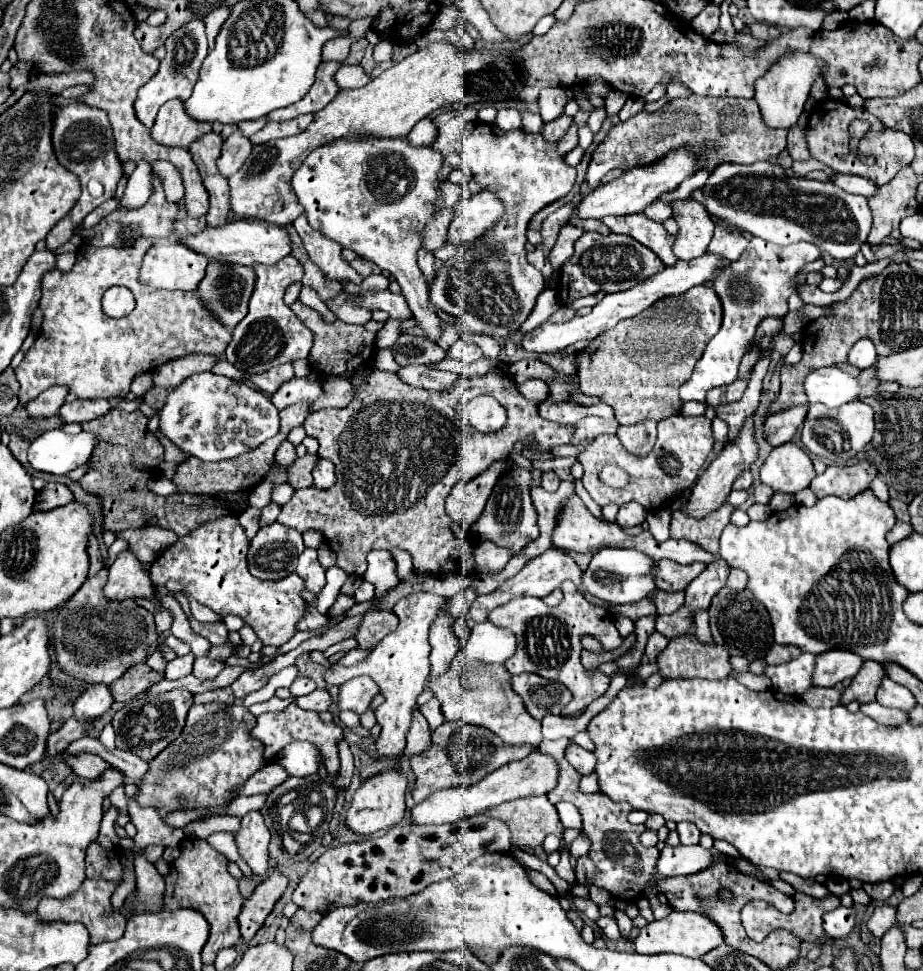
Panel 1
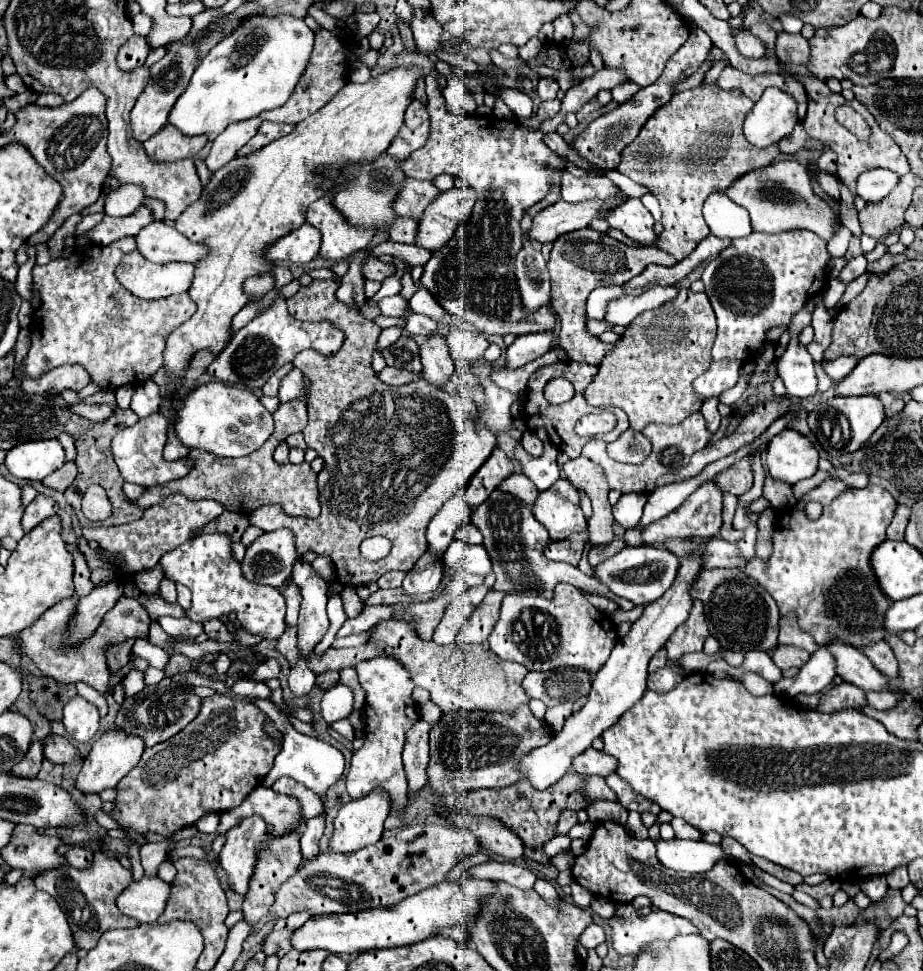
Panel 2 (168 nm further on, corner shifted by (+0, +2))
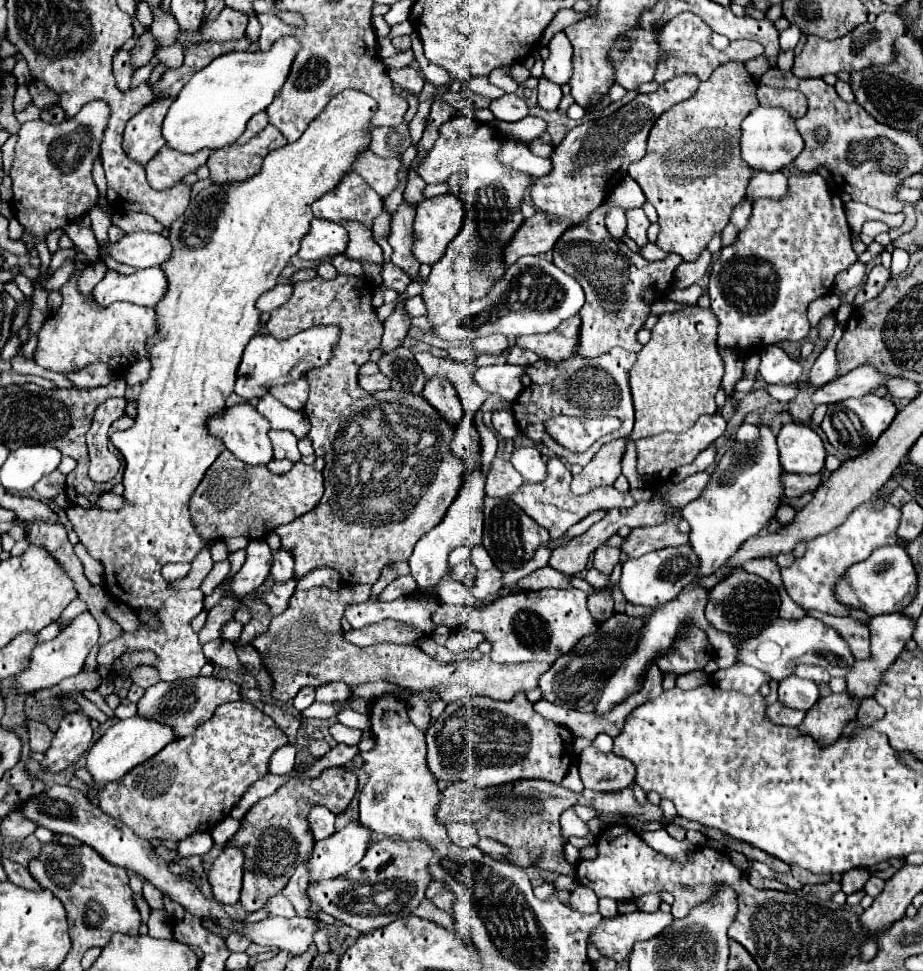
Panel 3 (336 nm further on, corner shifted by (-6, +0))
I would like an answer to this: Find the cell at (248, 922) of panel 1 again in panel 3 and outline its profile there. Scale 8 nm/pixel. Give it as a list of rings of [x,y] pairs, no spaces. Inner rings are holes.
[[[295,766],[299,776],[289,778],[273,796],[259,800],[253,804],[247,814],[241,818],[241,828],[227,842],[243,852],[243,888],[241,888],[241,906],[245,912],[257,912],[265,906],[269,896],[281,892],[295,868],[311,856],[313,850],[313,834],[309,828],[307,814],[313,806],[323,804],[333,814],[345,812],[349,802],[353,800],[359,780],[357,774],[345,768],[327,768],[317,778],[305,778],[303,766]]]

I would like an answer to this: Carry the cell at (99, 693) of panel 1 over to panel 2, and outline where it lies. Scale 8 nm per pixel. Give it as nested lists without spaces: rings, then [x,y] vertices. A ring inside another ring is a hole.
[[[73,696],[63,708],[63,724],[77,742],[89,742],[99,730],[99,710],[81,696]]]

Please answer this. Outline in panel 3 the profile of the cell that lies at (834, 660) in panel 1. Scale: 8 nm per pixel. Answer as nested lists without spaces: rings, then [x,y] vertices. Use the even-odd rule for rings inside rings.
[[[789,676],[779,682],[779,702],[787,708],[809,710],[819,700],[817,684],[811,680],[803,680],[797,676]]]

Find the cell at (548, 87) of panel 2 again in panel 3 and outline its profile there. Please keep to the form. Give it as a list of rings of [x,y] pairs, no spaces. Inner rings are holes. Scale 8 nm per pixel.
[[[559,32],[559,34],[553,36],[553,40],[549,42],[547,48],[549,48],[549,58],[543,64],[543,74],[551,82],[563,86],[563,84],[569,82],[571,72],[573,72],[571,42],[567,40],[567,36],[563,32]]]

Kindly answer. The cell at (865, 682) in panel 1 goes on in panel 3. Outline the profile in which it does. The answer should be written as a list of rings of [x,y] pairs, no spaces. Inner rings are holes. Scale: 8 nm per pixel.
[[[845,692],[829,694],[827,698],[821,698],[819,702],[815,702],[811,710],[807,710],[797,730],[803,736],[815,738],[819,746],[827,746],[841,736],[849,720],[855,718],[857,708],[859,708],[859,702],[849,698]]]

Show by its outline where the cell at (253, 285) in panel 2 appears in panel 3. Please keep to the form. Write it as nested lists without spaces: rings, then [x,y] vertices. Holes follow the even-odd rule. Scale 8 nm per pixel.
[[[277,284],[275,288],[271,288],[271,290],[269,290],[267,294],[263,294],[263,298],[261,298],[263,310],[265,310],[265,312],[271,312],[271,310],[275,310],[279,304],[287,302],[287,298],[291,296],[291,290],[293,290],[291,284]]]

